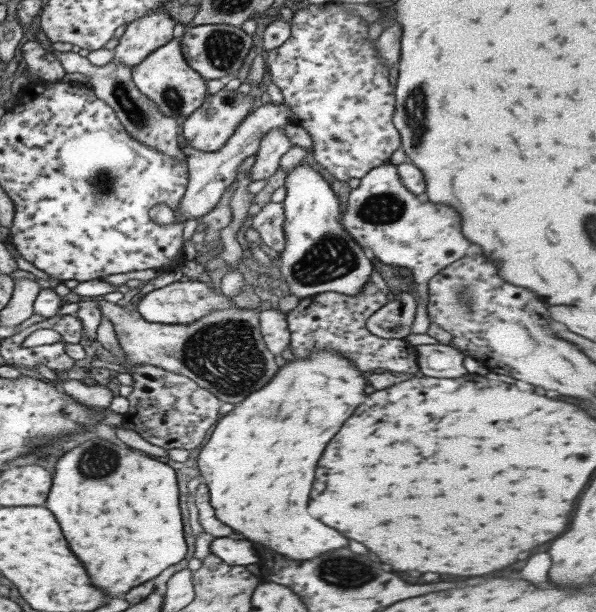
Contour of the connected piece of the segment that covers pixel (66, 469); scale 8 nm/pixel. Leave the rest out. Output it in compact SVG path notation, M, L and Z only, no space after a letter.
M94 436L92 440L86 440L86 442L80 444L80 446L76 446L76 448L62 455L56 462L55 469L50 496L48 496L48 500L46 500L46 508L54 512L56 520L58 520L60 526L62 526L62 532L64 532L64 536L66 536L66 540L68 540L70 550L74 550L76 556L84 562L84 566L86 566L86 570L88 570L92 582L94 582L96 586L100 586L100 588L106 588L110 596L114 596L114 594L118 594L118 592L128 592L130 588L134 588L134 586L138 586L138 584L155 579L162 570L166 570L166 568L172 566L172 564L178 564L178 562L186 558L188 549L184 534L182 534L176 471L171 466L160 462L158 458L151 457L150 455L144 455L144 453L138 454L130 447L120 448L120 446L116 444L111 444L109 441Z

